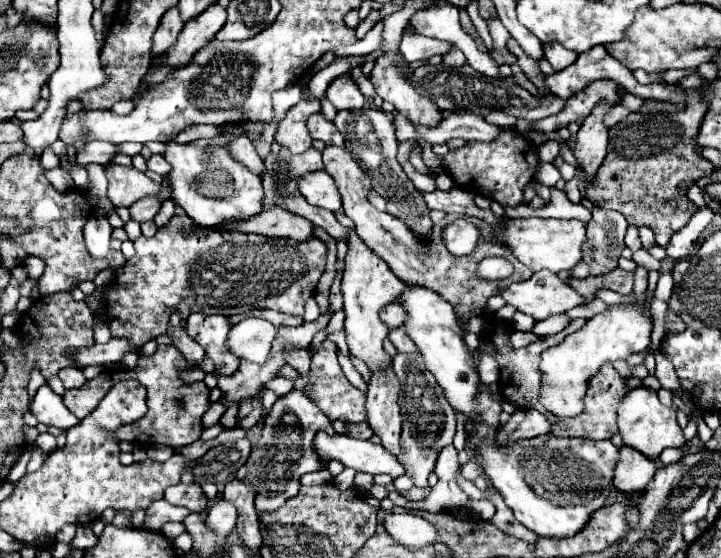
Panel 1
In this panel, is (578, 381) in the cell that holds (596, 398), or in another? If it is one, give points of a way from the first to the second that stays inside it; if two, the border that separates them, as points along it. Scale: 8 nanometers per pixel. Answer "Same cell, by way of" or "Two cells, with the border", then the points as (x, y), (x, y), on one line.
Two cells, with the border (546, 413), (551, 413), (559, 419), (573, 419), (579, 416), (584, 411), (584, 400), (589, 383), (591, 383), (598, 370), (605, 363), (613, 363)

